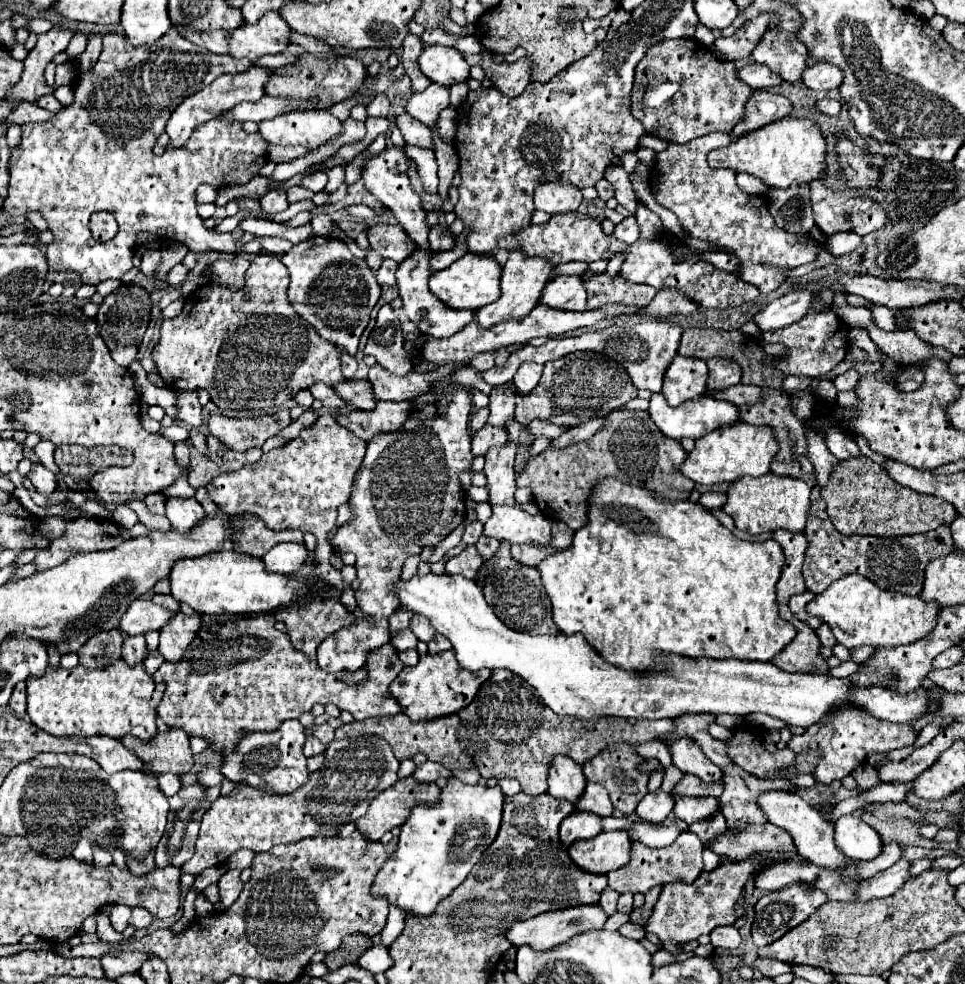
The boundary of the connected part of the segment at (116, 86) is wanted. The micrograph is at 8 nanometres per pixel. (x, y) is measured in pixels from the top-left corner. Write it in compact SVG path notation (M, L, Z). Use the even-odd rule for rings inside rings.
M170 28L170 32L166 36L162 36L162 40L158 40L158 44L148 44L146 48L134 48L124 36L118 36L118 34L106 34L104 36L104 48L102 48L102 54L96 62L96 66L86 72L84 76L78 78L76 86L74 86L74 104L72 106L64 106L54 120L50 122L34 122L34 124L22 124L22 142L16 150L12 150L12 156L10 156L10 186L8 186L8 198L4 200L4 210L8 210L10 214L14 216L24 216L28 212L40 212L44 216L44 220L48 222L48 230L54 234L54 240L48 244L48 252L46 252L46 258L48 258L48 264L50 264L50 270L52 272L62 272L62 270L74 270L82 276L82 282L86 284L100 284L102 280L108 280L108 278L116 278L120 280L130 268L132 268L132 256L134 256L134 246L136 246L136 232L140 230L148 230L148 232L154 232L156 236L160 236L162 240L178 240L182 244L186 244L190 248L190 252L208 252L208 250L220 250L220 252L230 252L230 254L240 254L244 252L242 244L238 240L234 240L232 234L216 234L214 230L208 230L204 226L204 220L198 216L196 208L194 208L194 192L200 184L210 184L214 186L216 190L224 188L224 186L240 186L240 184L246 184L248 180L252 180L254 176L258 176L260 168L266 164L266 152L268 152L268 144L266 140L262 140L260 134L248 134L244 132L242 128L242 122L225 122L220 118L212 119L196 128L196 132L190 136L190 142L186 148L178 148L178 152L174 152L174 148L166 148L166 152L162 156L154 156L152 148L156 144L156 138L158 134L164 132L164 124L166 120L170 118L170 114L174 112L174 108L188 96L192 96L194 92L202 90L204 86L208 86L212 80L216 80L218 76L222 74L240 74L240 72L246 72L250 68L250 60L238 60L234 56L218 56L218 54L212 54L212 52L206 52L204 48L198 48L196 44L192 44L190 40L186 40L184 36L180 36L180 32L176 28ZM100 210L106 210L110 214L114 214L114 218L118 220L118 234L114 240L110 242L96 242L88 230L88 218L94 214L94 212L100 212Z

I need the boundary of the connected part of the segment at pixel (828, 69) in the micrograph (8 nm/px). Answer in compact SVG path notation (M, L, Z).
M816 64L802 72L802 84L810 90L828 90L842 84L842 72L832 64Z

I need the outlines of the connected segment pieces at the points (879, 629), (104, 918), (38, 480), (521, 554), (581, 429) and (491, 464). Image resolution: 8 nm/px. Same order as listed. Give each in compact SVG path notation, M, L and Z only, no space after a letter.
M844 576L842 580L830 584L830 588L826 588L822 594L814 596L806 610L826 622L838 644L846 648L858 648L864 644L874 648L890 648L930 636L938 622L940 606L934 602L924 602L920 596L880 590L864 576Z
M98 913L96 918L96 934L102 942L110 942L110 944L120 944L124 938L120 932L116 932L112 928L112 924L109 920L109 915L104 913Z
M32 464L28 478L34 484L34 488L44 496L48 496L56 490L56 476L48 468L44 468L42 464Z
M512 546L512 556L520 562L520 564L526 564L526 566L538 566L546 556L558 552L556 548L548 546L548 548L538 548L538 546Z
M594 418L594 420L588 420L576 428L568 428L562 436L550 440L550 446L552 448L566 448L570 444L578 444L578 442L584 442L588 440L594 432L598 432L604 424L604 418Z
M504 444L502 448L490 448L486 452L486 490L488 490L488 504L506 504L524 508L530 514L538 514L536 504L518 504L514 500L514 458L516 458L516 444Z

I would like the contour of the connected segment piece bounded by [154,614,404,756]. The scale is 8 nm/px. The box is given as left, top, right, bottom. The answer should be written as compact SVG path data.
M262 614L220 626L214 624L206 630L200 630L186 650L184 660L180 660L178 664L162 664L154 674L154 682L166 684L164 698L158 706L158 716L170 728L180 728L188 736L204 738L208 742L208 750L218 750L222 756L228 756L236 750L238 742L246 734L274 732L284 720L300 718L304 712L310 712L314 704L334 704L340 710L348 710L356 720L398 714L398 704L390 700L388 686L390 680L394 680L394 676L398 676L398 672L404 668L404 664L390 644L384 644L382 648L370 652L366 660L368 674L362 686L354 688L348 684L332 684L332 674L322 672L316 662L306 660L306 656L302 656L302 652L298 652L290 644L290 638L274 628L274 622L274 614Z

